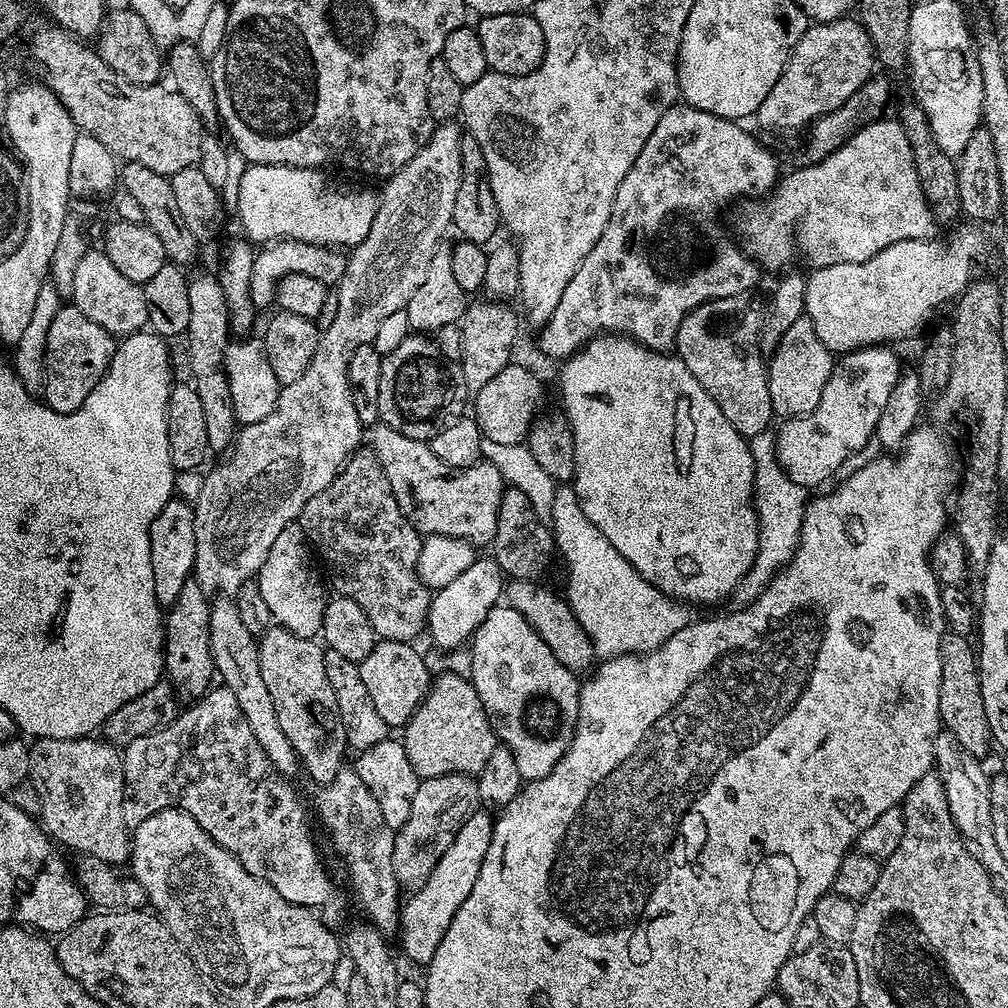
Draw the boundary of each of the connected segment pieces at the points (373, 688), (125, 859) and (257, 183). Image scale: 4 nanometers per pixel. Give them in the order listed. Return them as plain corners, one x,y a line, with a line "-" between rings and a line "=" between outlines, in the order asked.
377,639
374,650
370,650
370,654
359,661
362,683
366,685
366,691
370,693
382,722
386,722
392,730
408,723
428,692
428,664
420,657
419,650
412,647
416,646
409,642
=
83,736
82,738
70,738
63,740
62,738
46,738
45,740
36,738
31,741
28,753
30,754
30,776
36,785
38,794
40,795
39,819
42,821
42,827
57,845
63,846
65,849
73,848
76,854
80,856
93,856
102,862
113,866
127,865
130,860
130,824
124,821
124,800
126,804
126,789
124,786
124,762
121,753
117,751
113,745
109,744
103,738
93,738
92,736
=
248,164
236,188
236,212
240,215
243,235
253,245
263,246
273,240
301,240
307,244
331,246
337,250
351,250
362,243
374,220
377,193
364,188
343,192
336,184
328,184
323,171
314,168
295,168
285,164

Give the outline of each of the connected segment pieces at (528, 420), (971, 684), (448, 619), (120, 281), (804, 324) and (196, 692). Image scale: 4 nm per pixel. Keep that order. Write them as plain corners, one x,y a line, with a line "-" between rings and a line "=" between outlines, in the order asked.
519,362
507,364
482,390
474,394
474,419
484,438
498,442
502,446
514,446
527,441
528,432
537,419
536,407
544,396
544,388
540,380
528,368
523,368
=
945,631
940,643
940,653
942,654
941,725
950,734
954,734
954,738
958,738
958,742
962,742
962,746
966,746
966,750
970,750
970,754
981,758
987,757
987,752
994,748
994,741
982,698
977,649
969,637
=
477,558
461,576
454,578
450,586
437,591
432,598
428,611
427,635
432,635
433,642
440,648
459,649
459,644
467,645
476,633
476,626
483,622
484,616
501,603
502,573
492,558
=
100,250
85,251
76,263
70,300
79,312
90,318
90,322
98,322
98,326
102,326
116,338
130,336
148,324
148,307
143,287
130,282
130,278
125,278
114,267
114,262
110,262
110,258
=
803,315
794,326
790,326
790,330
786,330
786,334
782,334
782,342
778,342
771,352
766,367
773,413
780,418
805,416
822,402
822,390
834,367
834,354
822,346
818,333
814,331
814,322
=
193,578
186,582
186,586
182,586
178,602
174,602
164,616
164,676
176,691
177,697
184,702
199,700
214,684
210,614
209,593

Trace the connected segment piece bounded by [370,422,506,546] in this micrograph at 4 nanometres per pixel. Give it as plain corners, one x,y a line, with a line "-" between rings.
379,422
371,425
370,440
371,436
370,447
378,462
382,462
386,478
390,478
398,506
417,532
430,536
457,536
474,546
491,545
506,489
498,466
481,462
469,468
451,468
434,454
431,443
406,438
406,434

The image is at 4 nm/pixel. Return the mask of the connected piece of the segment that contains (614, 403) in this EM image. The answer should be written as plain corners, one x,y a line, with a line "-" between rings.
597,334
579,351
567,357
563,364
564,369
560,372
560,396
564,399
562,412
568,417
568,426
574,434
574,487
576,497
580,499
582,514
586,514
586,518
590,518
590,522
594,522
594,526
598,526
598,530
602,530
602,534
610,538
610,546
614,546
648,582
667,596
692,606
716,604
727,596
731,597
737,586
744,581
760,545
760,527
754,503
754,458
750,454
746,437
738,434
738,430
734,430
734,426
726,422
726,414
718,410
718,402
714,402
714,398
710,398
706,390
702,390
702,382
698,382
698,378
694,378
694,374
686,370
679,356
648,348
630,336

